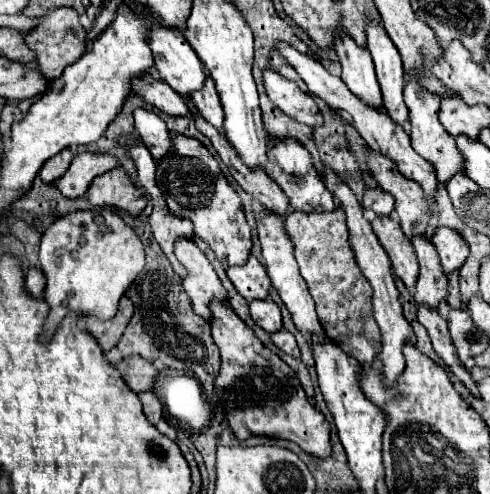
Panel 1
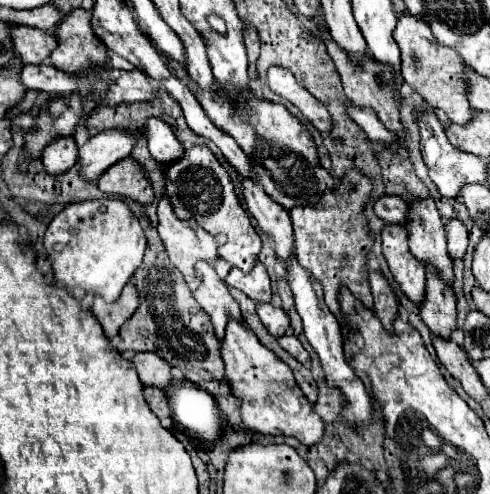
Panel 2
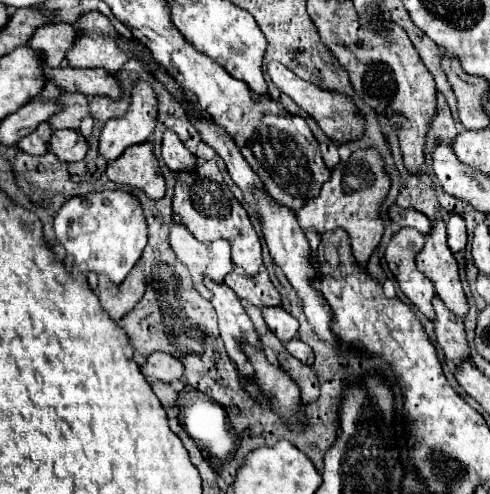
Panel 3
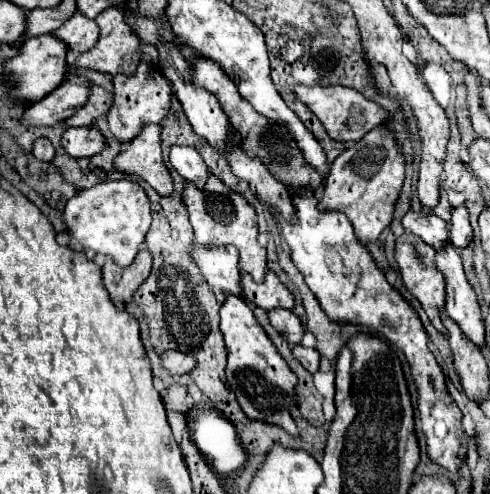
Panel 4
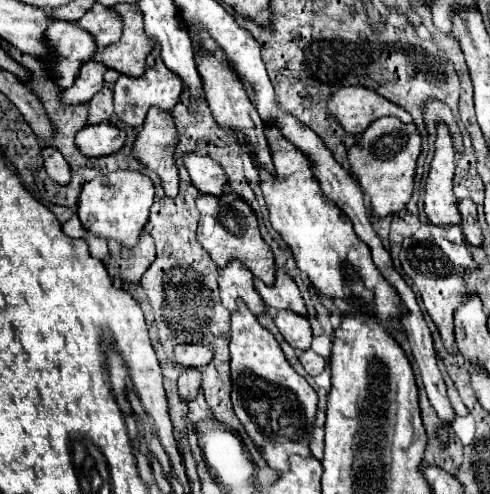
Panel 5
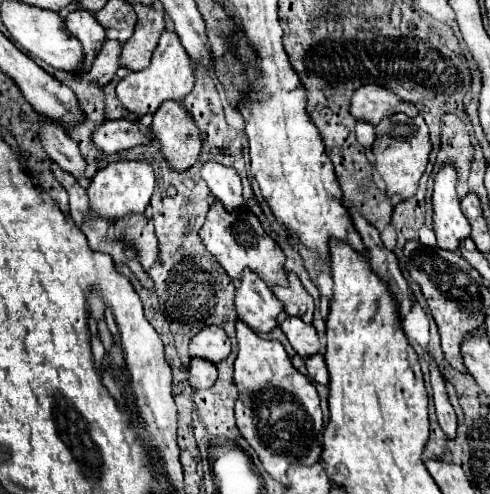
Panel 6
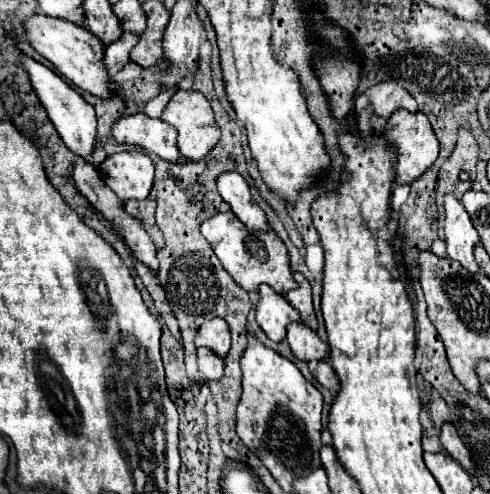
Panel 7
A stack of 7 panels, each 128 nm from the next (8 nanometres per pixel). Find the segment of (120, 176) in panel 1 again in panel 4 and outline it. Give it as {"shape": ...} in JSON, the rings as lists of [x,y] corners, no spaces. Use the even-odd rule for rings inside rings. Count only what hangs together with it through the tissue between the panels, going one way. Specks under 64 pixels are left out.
{"shape":[[[144,124],[140,136],[132,140],[114,160],[116,170],[144,178],[160,196],[172,194],[172,176],[162,160],[162,124]]]}

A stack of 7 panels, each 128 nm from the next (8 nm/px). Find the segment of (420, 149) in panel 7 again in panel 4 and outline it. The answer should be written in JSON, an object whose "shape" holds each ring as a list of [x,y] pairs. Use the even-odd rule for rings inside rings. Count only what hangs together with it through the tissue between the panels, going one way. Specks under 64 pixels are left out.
{"shape":[[[388,126],[372,128],[360,142],[346,148],[330,166],[328,182],[320,196],[320,210],[344,212],[360,240],[376,240],[392,222],[394,206],[406,178],[406,158],[400,152],[394,130]]]}

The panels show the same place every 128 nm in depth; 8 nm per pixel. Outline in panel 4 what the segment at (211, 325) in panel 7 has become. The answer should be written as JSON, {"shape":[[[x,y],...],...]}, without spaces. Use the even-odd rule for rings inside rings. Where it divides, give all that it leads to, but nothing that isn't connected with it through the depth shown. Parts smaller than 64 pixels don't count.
{"shape":[[[168,350],[162,354],[162,364],[170,374],[186,374],[192,372],[192,368],[196,368],[196,358],[184,352]]]}

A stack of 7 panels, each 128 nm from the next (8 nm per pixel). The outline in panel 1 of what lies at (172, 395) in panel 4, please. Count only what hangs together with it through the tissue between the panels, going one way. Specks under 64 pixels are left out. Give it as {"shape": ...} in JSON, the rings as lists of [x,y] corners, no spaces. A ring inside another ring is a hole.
{"shape":[[[142,392],[140,394],[142,406],[144,406],[144,414],[152,424],[158,424],[158,420],[162,418],[162,402],[156,398],[154,392]]]}

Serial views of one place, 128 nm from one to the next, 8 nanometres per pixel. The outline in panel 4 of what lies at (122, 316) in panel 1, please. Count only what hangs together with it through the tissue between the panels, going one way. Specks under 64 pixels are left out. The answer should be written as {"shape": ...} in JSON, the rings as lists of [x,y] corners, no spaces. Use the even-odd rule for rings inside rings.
{"shape":[[[142,248],[134,262],[128,268],[116,268],[114,260],[108,256],[106,264],[102,266],[102,280],[106,290],[110,292],[110,298],[116,304],[124,304],[148,278],[152,268],[152,254],[148,254],[148,248]]]}

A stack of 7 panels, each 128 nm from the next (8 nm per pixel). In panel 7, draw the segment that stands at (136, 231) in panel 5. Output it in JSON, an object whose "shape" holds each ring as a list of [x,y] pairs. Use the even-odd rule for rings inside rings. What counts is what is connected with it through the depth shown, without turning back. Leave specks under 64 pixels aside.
{"shape":[[[134,150],[134,152],[120,152],[108,156],[100,164],[102,180],[120,202],[128,200],[144,200],[150,194],[152,180],[154,180],[154,164],[148,154]]]}

